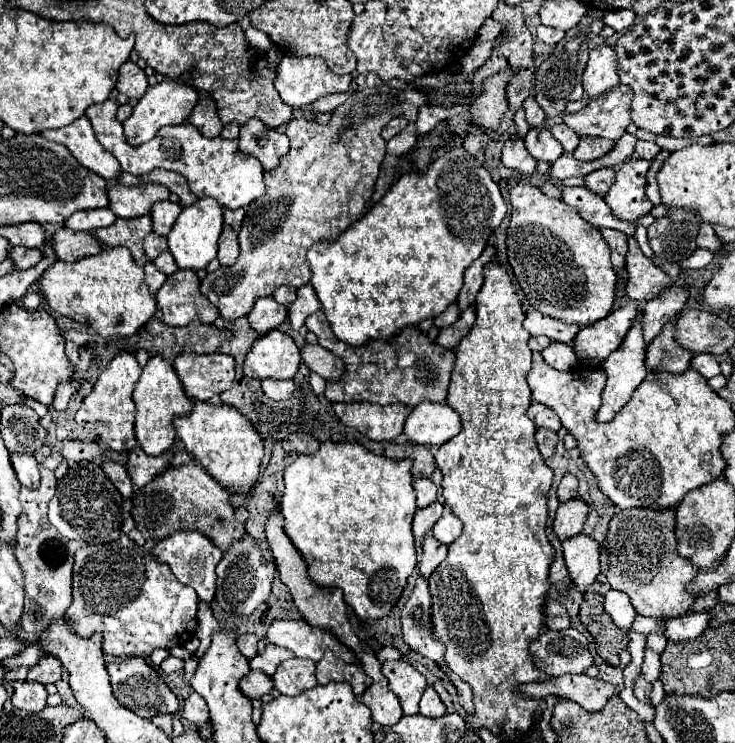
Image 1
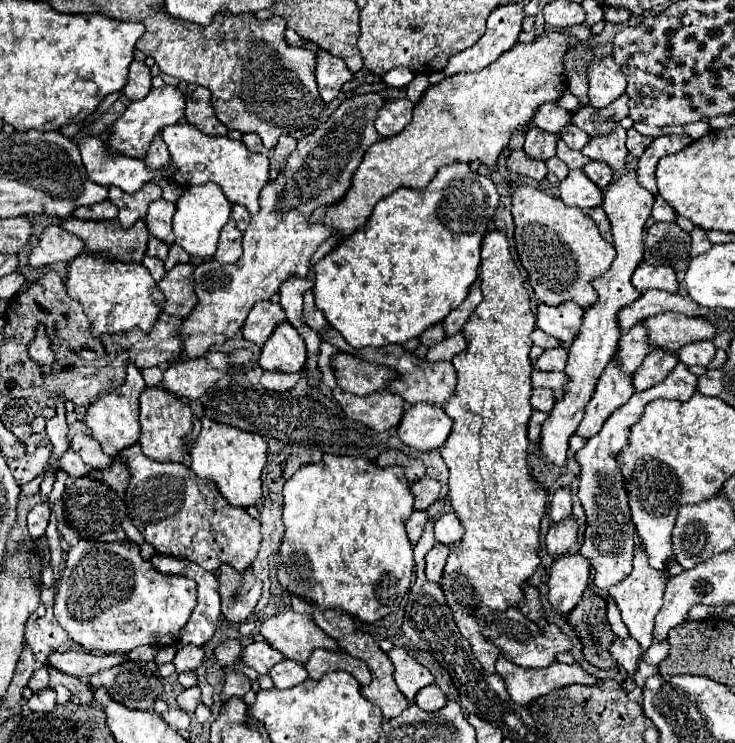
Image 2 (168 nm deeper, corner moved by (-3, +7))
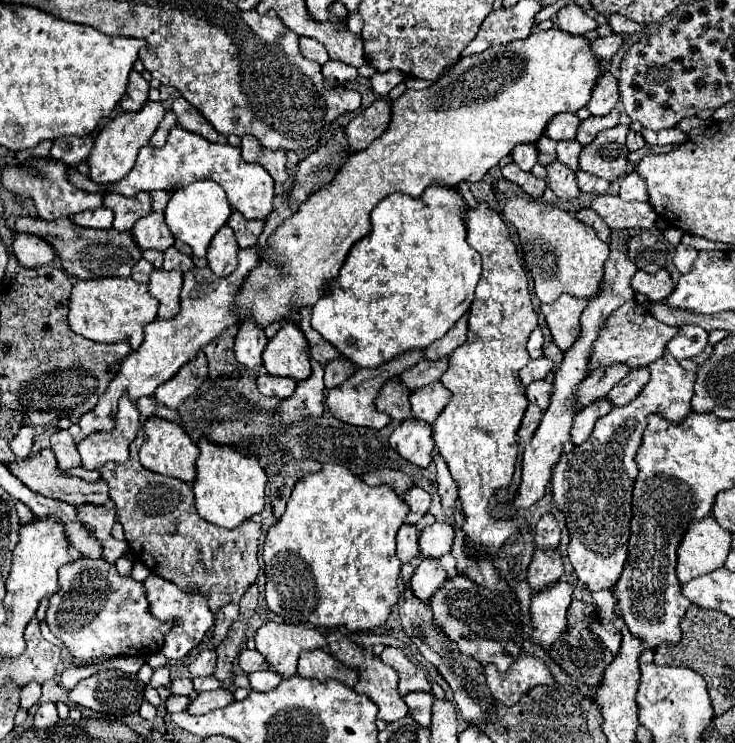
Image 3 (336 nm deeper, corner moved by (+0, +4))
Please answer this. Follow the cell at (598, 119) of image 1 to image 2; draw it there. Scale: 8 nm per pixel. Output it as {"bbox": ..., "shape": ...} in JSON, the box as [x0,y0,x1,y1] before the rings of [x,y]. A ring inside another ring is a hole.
{"bbox":[572,94,628,136],"shape":[[[622,94],[618,100],[614,100],[602,110],[582,106],[578,112],[574,112],[572,124],[582,128],[588,136],[602,136],[610,134],[626,116],[628,116],[628,96]]]}

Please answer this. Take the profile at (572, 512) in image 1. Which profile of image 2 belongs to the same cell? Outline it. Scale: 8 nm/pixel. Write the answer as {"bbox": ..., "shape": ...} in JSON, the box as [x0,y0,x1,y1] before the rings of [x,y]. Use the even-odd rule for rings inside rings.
{"bbox":[546,518,578,558],"shape":[[[566,518],[562,520],[562,524],[552,524],[548,534],[546,534],[546,550],[552,558],[560,558],[566,552],[570,552],[576,544],[576,536],[578,536],[578,524],[574,522],[574,518]]]}

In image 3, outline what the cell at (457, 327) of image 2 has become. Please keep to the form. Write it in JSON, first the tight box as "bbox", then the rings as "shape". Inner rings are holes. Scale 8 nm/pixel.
{"bbox":[425,313,469,361],"shape":[[[465,313],[453,327],[451,331],[447,331],[447,335],[443,335],[439,341],[431,343],[427,349],[425,349],[425,359],[433,361],[433,359],[441,359],[441,357],[447,357],[451,355],[451,351],[455,351],[467,337],[467,317],[469,313]]]}

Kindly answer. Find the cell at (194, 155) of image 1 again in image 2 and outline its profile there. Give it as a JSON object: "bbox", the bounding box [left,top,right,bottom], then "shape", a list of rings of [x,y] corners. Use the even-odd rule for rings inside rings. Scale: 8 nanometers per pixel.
{"bbox":[162,122,270,214],"shape":[[[178,122],[174,126],[166,126],[164,130],[162,130],[162,137],[170,150],[170,158],[172,158],[170,174],[176,178],[176,184],[196,186],[196,184],[214,182],[220,188],[224,188],[224,194],[232,204],[246,206],[246,210],[250,214],[258,212],[260,190],[270,180],[266,154],[246,152],[246,146],[240,140],[232,140],[228,136],[206,136],[188,122],[184,122],[184,124]]]}

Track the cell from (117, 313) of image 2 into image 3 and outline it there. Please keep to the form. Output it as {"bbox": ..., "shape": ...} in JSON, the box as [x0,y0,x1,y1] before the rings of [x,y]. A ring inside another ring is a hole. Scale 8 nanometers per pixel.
{"bbox":[69,277,159,349],"shape":[[[103,277],[103,279],[77,279],[69,297],[69,327],[97,343],[131,341],[137,349],[143,343],[143,327],[157,317],[159,301],[151,297],[145,283],[137,283],[133,277]]]}

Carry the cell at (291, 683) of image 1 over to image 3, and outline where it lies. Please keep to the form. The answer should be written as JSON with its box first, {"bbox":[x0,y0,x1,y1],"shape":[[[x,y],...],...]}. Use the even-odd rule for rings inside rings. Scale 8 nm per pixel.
{"bbox":[249,669,283,691],"shape":[[[269,669],[269,671],[251,673],[249,681],[251,681],[251,689],[253,691],[271,691],[271,689],[275,689],[283,681],[283,677],[275,675],[275,671]]]}

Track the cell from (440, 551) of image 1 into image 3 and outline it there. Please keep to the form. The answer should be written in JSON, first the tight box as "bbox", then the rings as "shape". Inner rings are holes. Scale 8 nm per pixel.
{"bbox":[411,559,447,601],"shape":[[[423,559],[411,577],[411,589],[413,589],[415,597],[427,601],[435,591],[439,591],[443,581],[447,581],[447,573],[441,567],[441,561],[439,559]]]}

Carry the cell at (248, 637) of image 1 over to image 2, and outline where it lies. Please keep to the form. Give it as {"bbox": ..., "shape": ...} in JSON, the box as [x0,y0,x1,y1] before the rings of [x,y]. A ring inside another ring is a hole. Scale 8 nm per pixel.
{"bbox":[214,640,242,666],"shape":[[[224,640],[218,648],[214,648],[214,658],[216,664],[220,666],[232,666],[240,654],[242,654],[242,646],[238,640]]]}

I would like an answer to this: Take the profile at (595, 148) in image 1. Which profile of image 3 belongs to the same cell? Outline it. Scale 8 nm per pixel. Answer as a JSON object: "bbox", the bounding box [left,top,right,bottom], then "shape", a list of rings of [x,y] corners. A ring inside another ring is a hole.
{"bbox":[579,125,629,181],"shape":[[[617,125],[613,129],[601,131],[593,143],[583,147],[579,155],[579,167],[587,173],[603,177],[607,181],[617,181],[627,173],[627,147],[625,137],[629,133],[627,125]]]}

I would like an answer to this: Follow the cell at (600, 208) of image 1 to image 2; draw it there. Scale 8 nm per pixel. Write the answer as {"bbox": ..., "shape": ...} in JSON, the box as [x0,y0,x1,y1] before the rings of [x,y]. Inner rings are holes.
{"bbox":[558,170,602,210],"shape":[[[570,170],[568,176],[558,186],[560,198],[568,206],[590,210],[602,204],[602,190],[590,182],[582,170]]]}

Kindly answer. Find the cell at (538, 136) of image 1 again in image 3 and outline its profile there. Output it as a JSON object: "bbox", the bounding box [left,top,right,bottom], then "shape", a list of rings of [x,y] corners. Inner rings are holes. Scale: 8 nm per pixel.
{"bbox":[513,143,539,171],"shape":[[[521,143],[513,149],[513,161],[523,169],[523,171],[531,171],[533,165],[537,165],[539,161],[539,149],[537,143]]]}

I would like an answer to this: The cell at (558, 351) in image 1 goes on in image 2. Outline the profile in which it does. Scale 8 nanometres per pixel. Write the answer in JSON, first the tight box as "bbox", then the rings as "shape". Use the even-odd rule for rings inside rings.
{"bbox":[534,348,566,372],"shape":[[[554,348],[554,350],[544,350],[544,354],[534,362],[534,368],[540,372],[552,372],[552,370],[564,370],[566,366],[566,348]]]}

